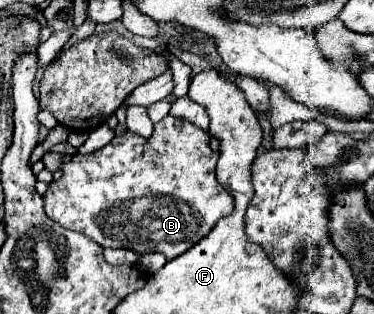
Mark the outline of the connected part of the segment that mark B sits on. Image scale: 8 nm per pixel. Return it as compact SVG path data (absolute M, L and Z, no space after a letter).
M173 115L159 121L153 137L149 139L131 131L125 133L117 135L101 149L89 155L77 153L69 163L65 163L63 175L57 181L51 181L43 195L45 211L49 219L61 227L79 231L101 247L133 249L139 255L159 251L167 259L175 259L203 239L221 217L227 217L233 211L233 197L217 183L215 177L219 155L211 149L209 135L203 129Z

